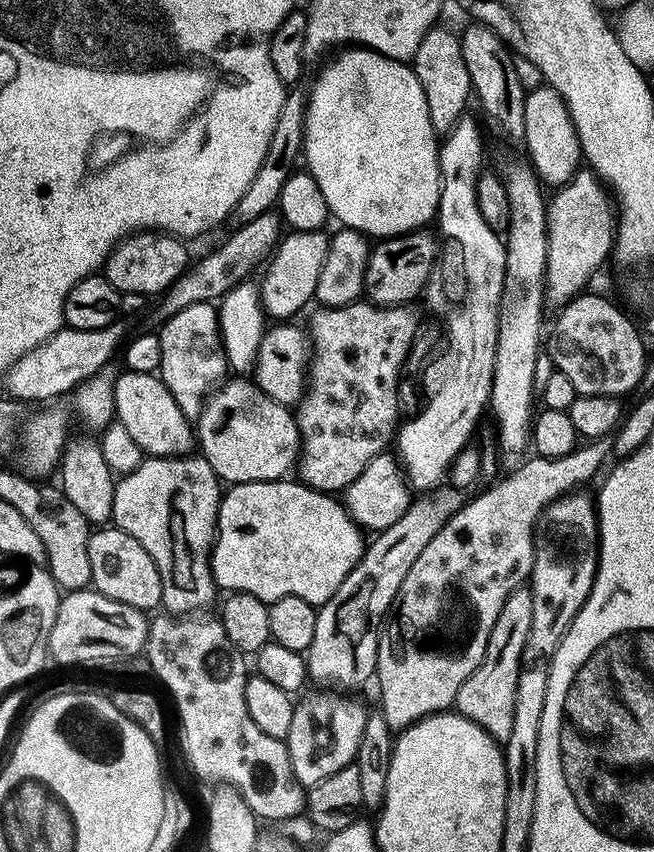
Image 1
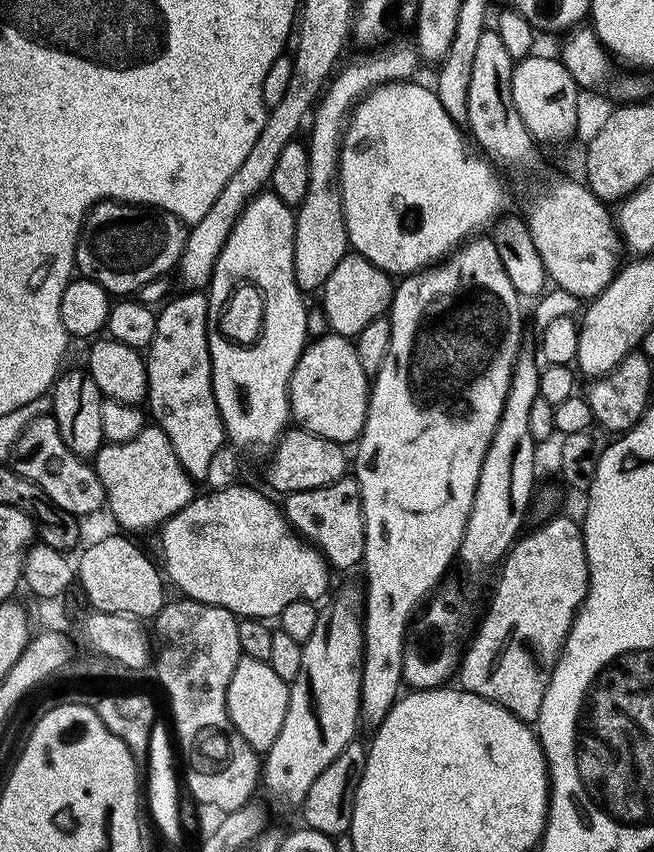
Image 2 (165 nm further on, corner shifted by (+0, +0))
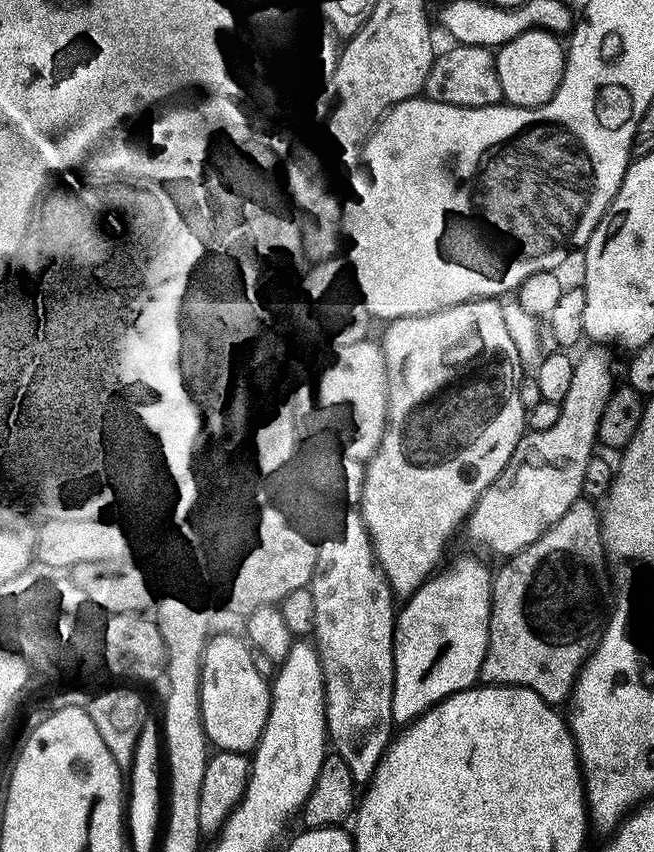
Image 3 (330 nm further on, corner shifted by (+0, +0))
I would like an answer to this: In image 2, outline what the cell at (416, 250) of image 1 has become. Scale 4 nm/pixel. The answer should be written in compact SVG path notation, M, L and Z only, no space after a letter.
M344 256L342 262L334 266L322 289L322 307L331 331L337 336L354 338L362 330L366 330L366 326L369 322L374 322L374 318L385 315L391 309L393 291L393 277L374 266L374 262L370 262L365 256Z

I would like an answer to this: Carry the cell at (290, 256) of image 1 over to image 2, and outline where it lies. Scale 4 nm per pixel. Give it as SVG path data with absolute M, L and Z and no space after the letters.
M412 46L380 51L365 51L360 54L364 56L358 57L353 64L345 63L333 75L310 116L312 133L309 134L308 140L306 139L310 162L310 186L306 186L306 198L294 212L294 278L300 291L305 294L311 294L315 288L316 291L323 289L326 278L330 278L334 266L338 266L338 262L342 262L342 258L350 252L339 179L340 137L344 135L344 126L352 109L361 98L367 96L373 88L379 88L381 84L411 81L416 67L421 67L422 64L415 47Z

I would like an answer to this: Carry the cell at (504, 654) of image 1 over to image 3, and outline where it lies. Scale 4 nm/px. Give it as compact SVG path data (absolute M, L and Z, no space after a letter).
M581 498L574 502L574 506L570 506L570 510L566 510L566 514L562 514L562 518L558 518L558 522L554 522L554 526L540 535L533 544L526 546L517 556L505 559L504 564L495 573L492 582L492 621L490 622L490 634L488 635L488 653L482 662L482 670L480 671L480 680L485 685L507 684L513 688L529 688L534 690L534 694L542 697L547 704L560 706L560 703L567 701L572 694L572 688L576 685L576 679L583 668L584 663L588 661L588 657L596 651L596 645L600 642L600 633L606 627L606 617L609 615L609 605L604 603L611 601L614 596L614 585L612 583L612 574L610 571L610 561L604 546L604 530L602 527L601 509L596 509L587 498Z

